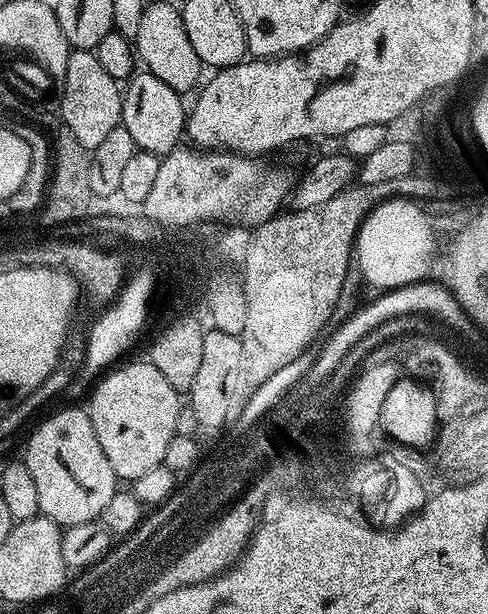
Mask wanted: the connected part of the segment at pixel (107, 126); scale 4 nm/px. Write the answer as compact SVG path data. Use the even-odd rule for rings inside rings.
M73 50L67 58L67 74L59 93L61 99L60 123L79 142L79 146L92 150L104 142L107 134L115 130L121 124L121 97L122 85L107 70L103 70L99 63L96 51Z

